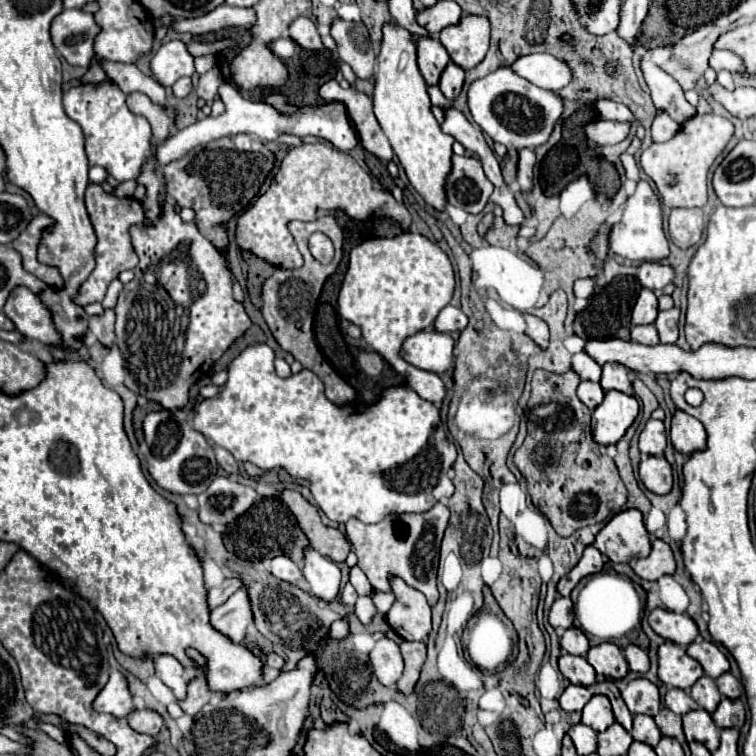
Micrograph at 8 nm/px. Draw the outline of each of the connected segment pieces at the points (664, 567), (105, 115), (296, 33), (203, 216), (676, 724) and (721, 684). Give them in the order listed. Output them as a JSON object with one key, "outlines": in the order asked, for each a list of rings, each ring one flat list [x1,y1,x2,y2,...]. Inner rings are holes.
{"outlines":[[[662,540,652,542,652,552,634,564,634,572,644,580,658,580,664,574,674,574,676,562,670,546]],[[82,84,64,94,64,112,80,124,86,138,90,164,102,166,118,182,136,180,144,158,150,154,152,128,144,116,136,116,126,106,126,94,114,84]],[[308,16,296,18,296,20,290,24,288,32,290,32,290,38,292,38,298,46,302,46,302,48,306,48,306,50,322,50,320,34,318,34,314,22,312,22]],[[236,134,190,150,184,158,166,164,162,174,168,184,168,196,172,196,178,206,192,208,196,212,196,224,200,232,210,238,218,250,222,250,228,244,228,234,222,224,248,208,272,166,274,154,258,138]],[[664,708,664,710,656,716,656,724,658,724,658,728,662,730,664,736,672,736,672,738,684,740,684,736,682,736,682,722,680,722,680,716,676,716,674,712,670,712,668,708]],[[724,672,720,678,716,678,716,684,718,684,720,694,726,698,740,698,740,694,742,694,740,680,734,678,730,672]]]}

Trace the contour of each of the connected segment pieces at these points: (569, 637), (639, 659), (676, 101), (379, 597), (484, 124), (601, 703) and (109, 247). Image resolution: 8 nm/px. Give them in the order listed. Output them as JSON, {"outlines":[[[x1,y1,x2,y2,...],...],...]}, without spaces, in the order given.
{"outlines":[[[568,628,562,638,560,638,560,646,568,652,568,654,576,654,576,656,586,656,588,652,588,638,580,628]],[[628,644,628,646,624,648,624,658,626,658,626,662,628,662,628,666,630,666,632,672,644,674,644,672,648,672,650,668,647,651,638,648,638,646,634,646,634,644]],[[650,50,642,52,642,72,650,88,654,106,660,112,666,112,680,126,686,126,686,122,696,116,696,108,684,98,680,84,670,74,652,64]],[[374,592,372,594,372,600,376,604,376,610,386,614,390,610,390,606,394,604,394,594,392,592]],[[498,68,496,72,474,80,468,88,468,108,484,134,494,142,504,146,514,144,516,148,536,148,544,144,562,114,562,102,554,92,522,80,510,68]],[[592,696,592,700,582,710,582,724,596,732,602,732,614,724,614,714,606,696]],[[90,184,86,190,86,208,92,220,92,226,96,230,98,236,98,244,96,244,96,268,92,270,92,274,88,276,88,280,80,286,80,294,74,298,80,306,86,306,90,302,102,302,108,284,122,272,128,268,134,268,138,264,138,256,132,250,130,244,130,234,128,228,136,222,142,222,142,206,136,198,118,198,112,196,108,192,102,190,102,186,98,184]]]}

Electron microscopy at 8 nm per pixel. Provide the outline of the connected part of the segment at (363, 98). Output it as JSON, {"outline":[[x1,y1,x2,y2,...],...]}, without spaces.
{"outline":[[328,80,320,86,320,96,326,102,342,102,348,110,350,120,354,122,360,144,380,160,392,160,390,142,382,132,372,112,372,100,366,94,356,92,354,88,342,88,336,80]]}

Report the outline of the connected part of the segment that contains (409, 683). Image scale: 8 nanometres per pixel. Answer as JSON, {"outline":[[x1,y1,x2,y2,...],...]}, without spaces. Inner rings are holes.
{"outline":[[402,642,400,650,404,656,404,674,396,686,402,694,412,694,418,682,418,676,420,676,420,668,426,660,426,644,424,642]]}

